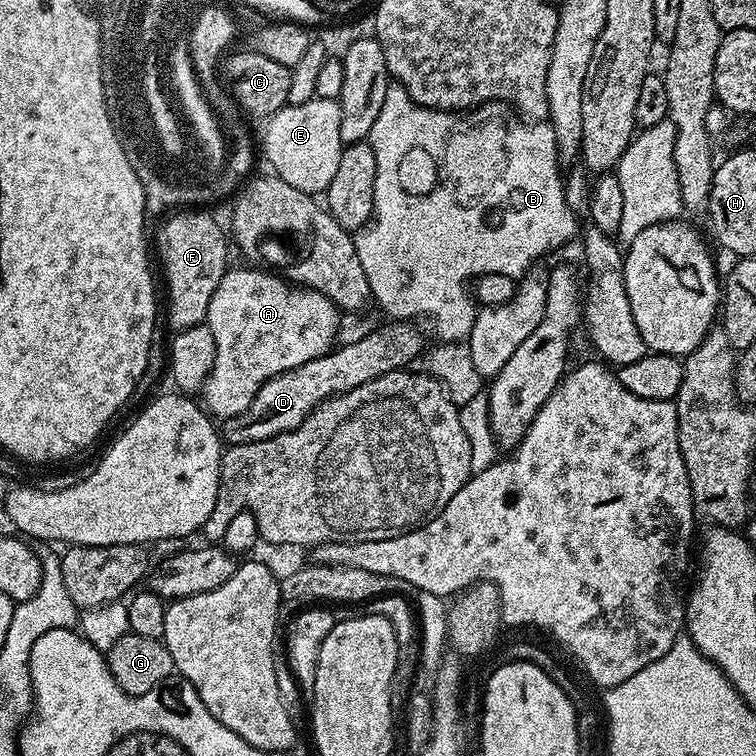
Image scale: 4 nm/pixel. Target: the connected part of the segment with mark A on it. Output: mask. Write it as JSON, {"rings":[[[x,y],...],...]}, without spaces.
{"rings":[[[236,266],[229,267],[228,271],[225,272],[224,277],[222,278],[222,282],[218,282],[218,290],[214,290],[214,298],[210,298],[210,306],[208,307],[208,319],[206,323],[210,330],[210,334],[214,334],[214,366],[210,370],[210,374],[207,378],[204,379],[204,387],[202,389],[202,397],[204,396],[204,400],[202,399],[202,404],[203,407],[220,422],[243,414],[250,406],[250,402],[254,402],[258,390],[270,378],[274,378],[283,372],[294,370],[306,362],[310,362],[319,356],[325,356],[328,352],[333,351],[340,331],[342,313],[340,309],[336,307],[334,302],[330,302],[330,298],[326,298],[320,292],[313,292],[303,286],[295,288],[291,283],[285,282],[279,275],[273,274],[271,271],[259,270],[254,266],[248,267],[252,268],[236,268]]]}

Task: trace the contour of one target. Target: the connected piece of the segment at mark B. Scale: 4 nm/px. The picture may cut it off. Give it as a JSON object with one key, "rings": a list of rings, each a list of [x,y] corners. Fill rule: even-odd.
{"rings":[[[389,83],[386,90],[386,102],[382,102],[382,111],[378,113],[377,120],[370,130],[366,143],[374,150],[374,162],[376,163],[376,173],[374,174],[374,210],[372,211],[371,221],[364,225],[359,232],[355,233],[354,239],[356,249],[358,250],[358,262],[362,262],[362,270],[366,273],[366,282],[370,282],[370,290],[372,291],[372,300],[379,303],[381,308],[392,317],[391,319],[411,319],[416,320],[424,316],[430,318],[434,324],[434,330],[437,336],[442,339],[443,343],[457,343],[467,339],[473,324],[476,321],[476,313],[478,306],[470,293],[469,284],[473,278],[479,278],[486,274],[506,274],[513,278],[520,278],[529,271],[528,268],[532,262],[539,258],[547,248],[556,248],[563,240],[568,240],[572,236],[572,231],[576,228],[577,217],[566,206],[566,198],[564,197],[564,183],[562,179],[562,165],[559,156],[556,155],[555,147],[550,146],[549,132],[550,128],[544,122],[529,122],[527,119],[519,118],[515,120],[512,116],[507,116],[504,112],[499,112],[496,106],[481,106],[471,114],[465,115],[463,118],[456,118],[453,124],[448,124],[450,119],[449,113],[439,111],[435,108],[421,108],[415,104],[410,98],[408,92],[401,84]],[[448,162],[456,162],[456,166],[444,168],[442,172],[438,172],[438,182],[436,188],[442,188],[446,192],[446,204],[444,206],[434,206],[434,208],[426,208],[420,200],[420,206],[406,206],[406,212],[424,212],[424,210],[442,210],[440,218],[402,218],[402,204],[400,204],[400,194],[406,190],[412,190],[410,184],[414,184],[414,180],[410,176],[410,170],[414,170],[416,164],[420,164],[422,168],[430,168],[433,170],[436,166],[448,166]]]}

